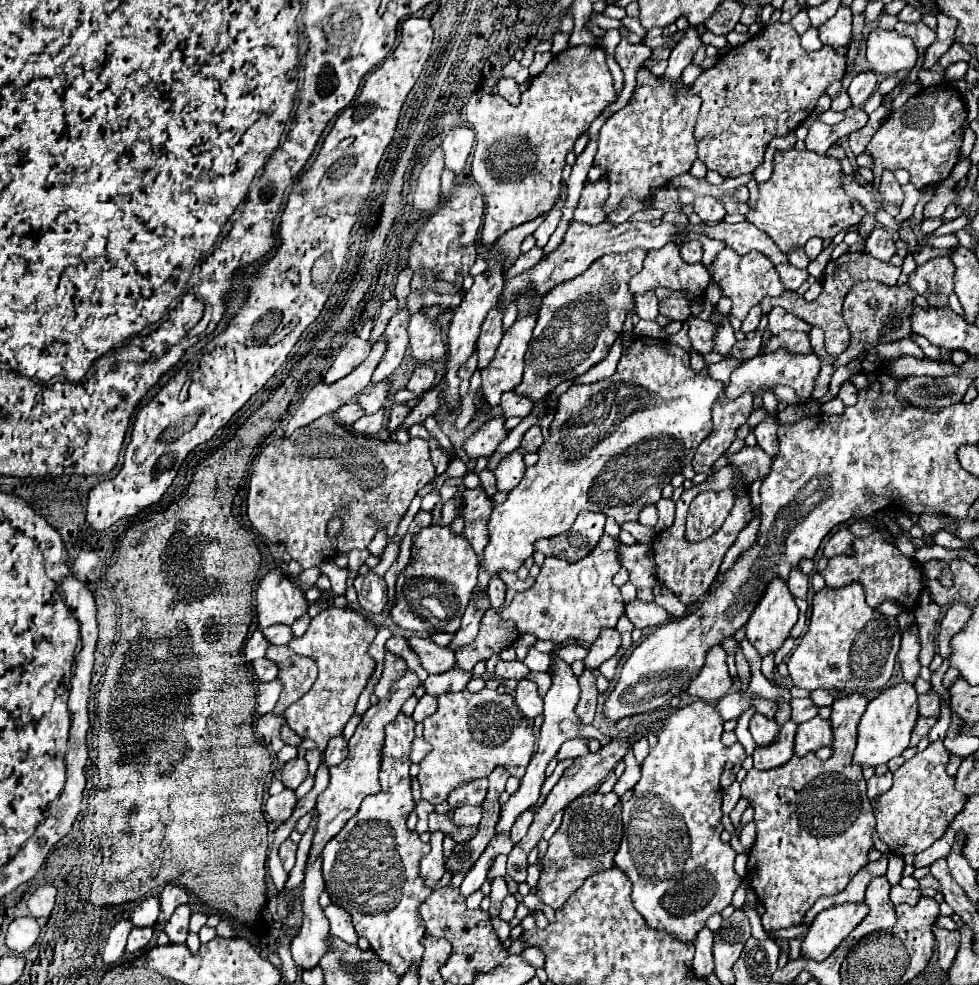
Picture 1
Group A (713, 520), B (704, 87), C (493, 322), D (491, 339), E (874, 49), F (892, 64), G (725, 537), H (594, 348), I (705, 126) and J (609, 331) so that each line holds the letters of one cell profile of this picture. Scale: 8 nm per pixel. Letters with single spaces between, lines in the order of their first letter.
A
B I
C D
E F
G
H J

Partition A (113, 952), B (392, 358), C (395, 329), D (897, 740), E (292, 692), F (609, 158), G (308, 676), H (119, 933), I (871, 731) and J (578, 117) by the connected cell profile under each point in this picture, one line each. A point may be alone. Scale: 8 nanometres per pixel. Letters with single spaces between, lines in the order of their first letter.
A H
B C
D I
E G
F
J

